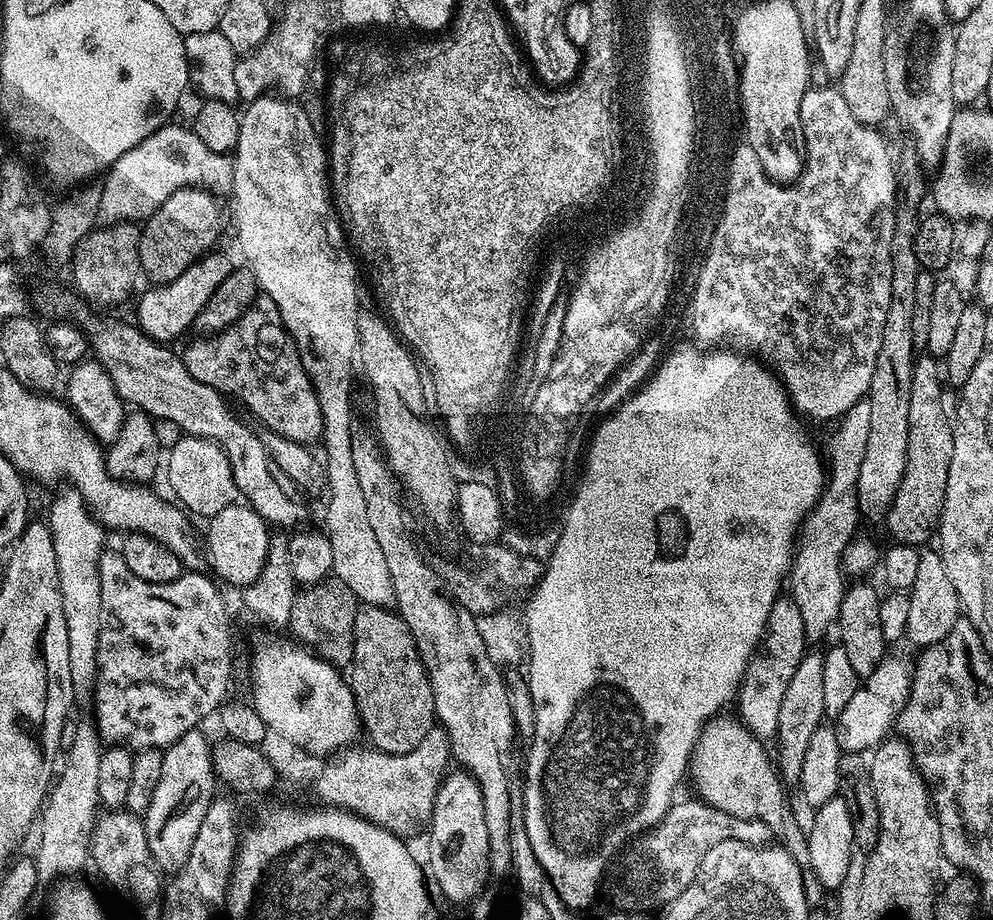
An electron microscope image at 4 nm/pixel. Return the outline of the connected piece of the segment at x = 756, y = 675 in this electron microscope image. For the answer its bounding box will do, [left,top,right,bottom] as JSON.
[734,599,806,741]

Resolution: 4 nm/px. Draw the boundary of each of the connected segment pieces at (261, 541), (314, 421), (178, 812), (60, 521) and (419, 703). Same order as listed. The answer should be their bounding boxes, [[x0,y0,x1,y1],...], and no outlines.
[[207,502,270,590],[182,295,324,445],[142,730,218,874],[46,490,106,689],[350,607,436,756]]

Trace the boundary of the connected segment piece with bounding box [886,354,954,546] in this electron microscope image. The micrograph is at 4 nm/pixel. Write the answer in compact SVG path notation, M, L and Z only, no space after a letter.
M931 354L917 355L911 365L912 397L909 400L909 448L908 461L905 466L905 473L902 474L901 484L894 494L893 502L886 513L887 519L892 519L893 541L901 544L923 545L923 540L928 535L937 531L940 515L944 509L944 495L946 494L946 478L950 470L950 458L954 450L953 421L950 419L950 412L944 409L944 404L940 399L944 392L940 389L942 368L937 357Z

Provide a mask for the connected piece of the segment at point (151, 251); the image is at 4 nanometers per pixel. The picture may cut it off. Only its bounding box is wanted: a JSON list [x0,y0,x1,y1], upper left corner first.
[140,186,216,285]

